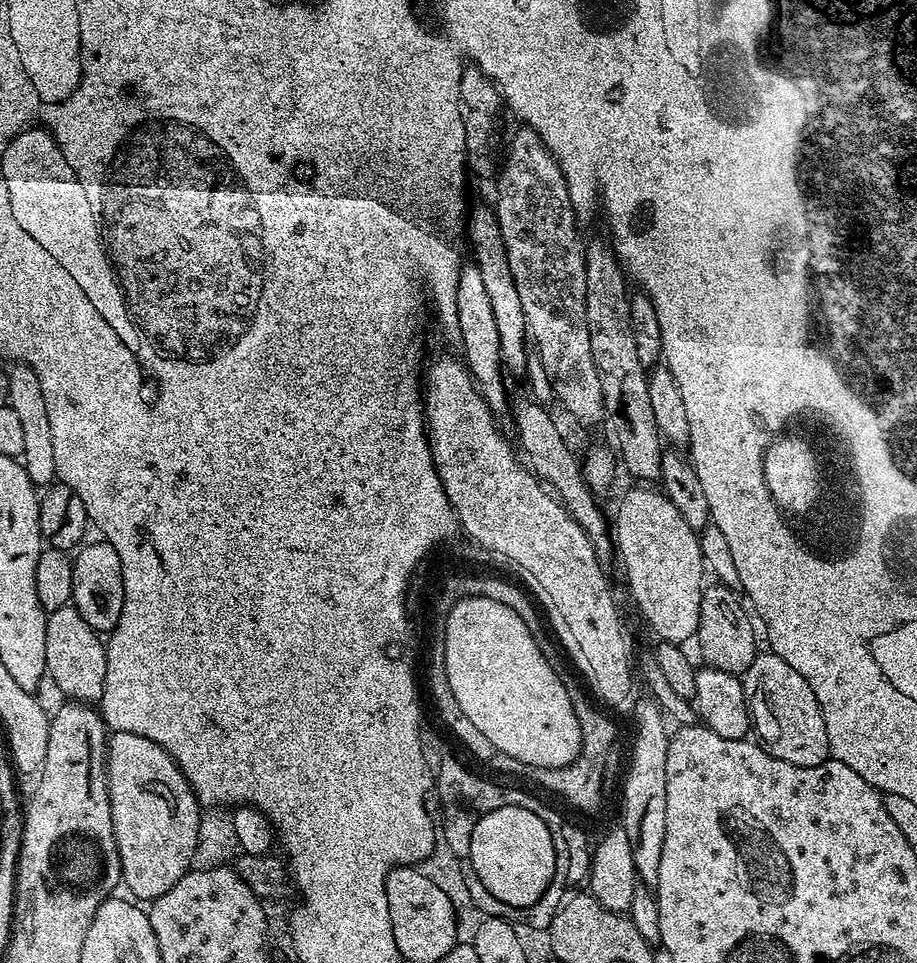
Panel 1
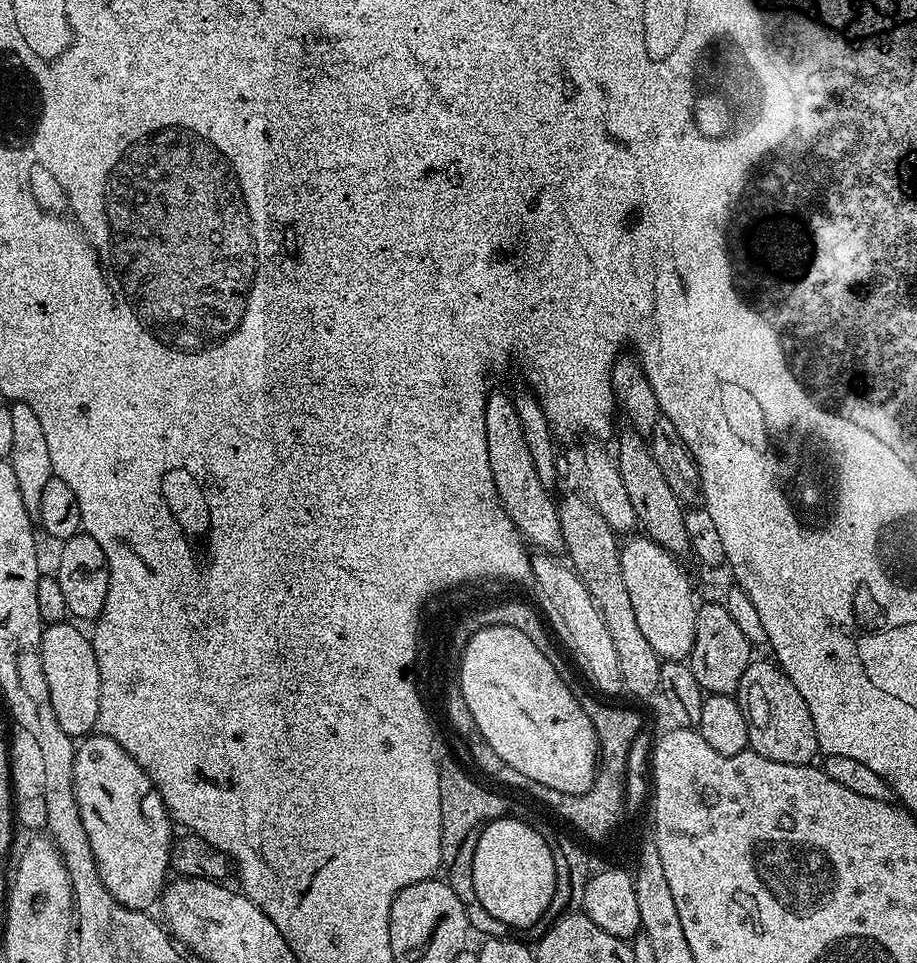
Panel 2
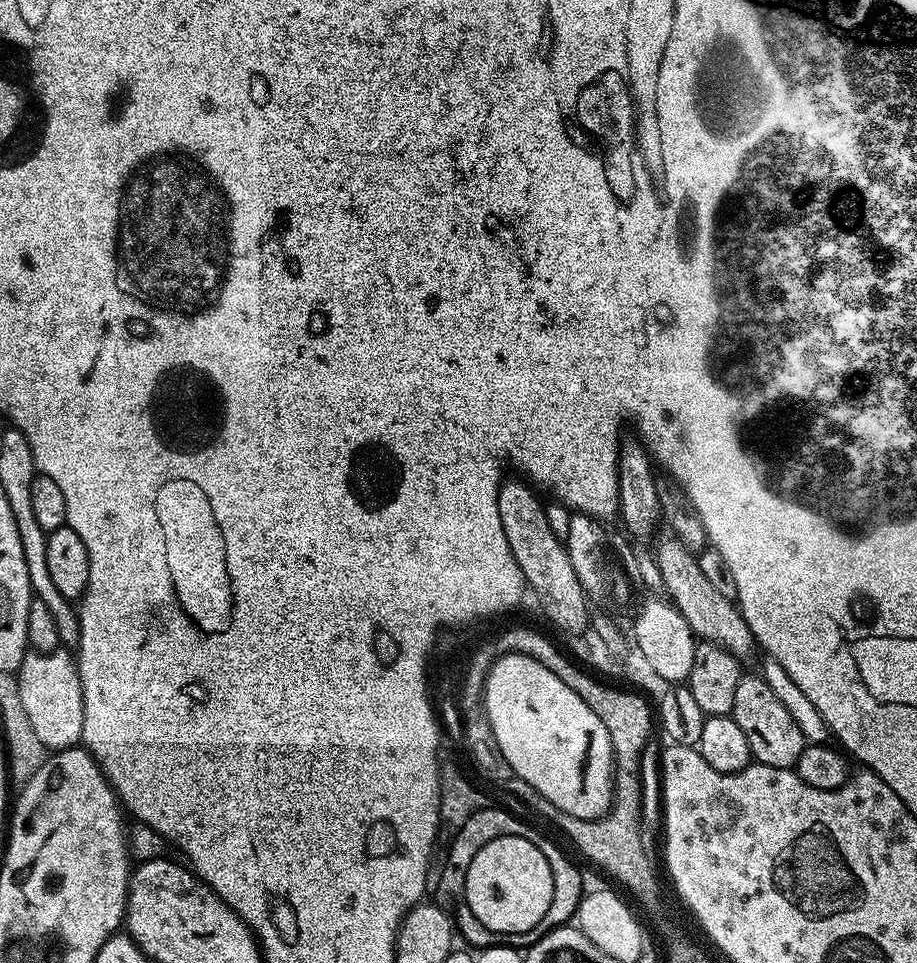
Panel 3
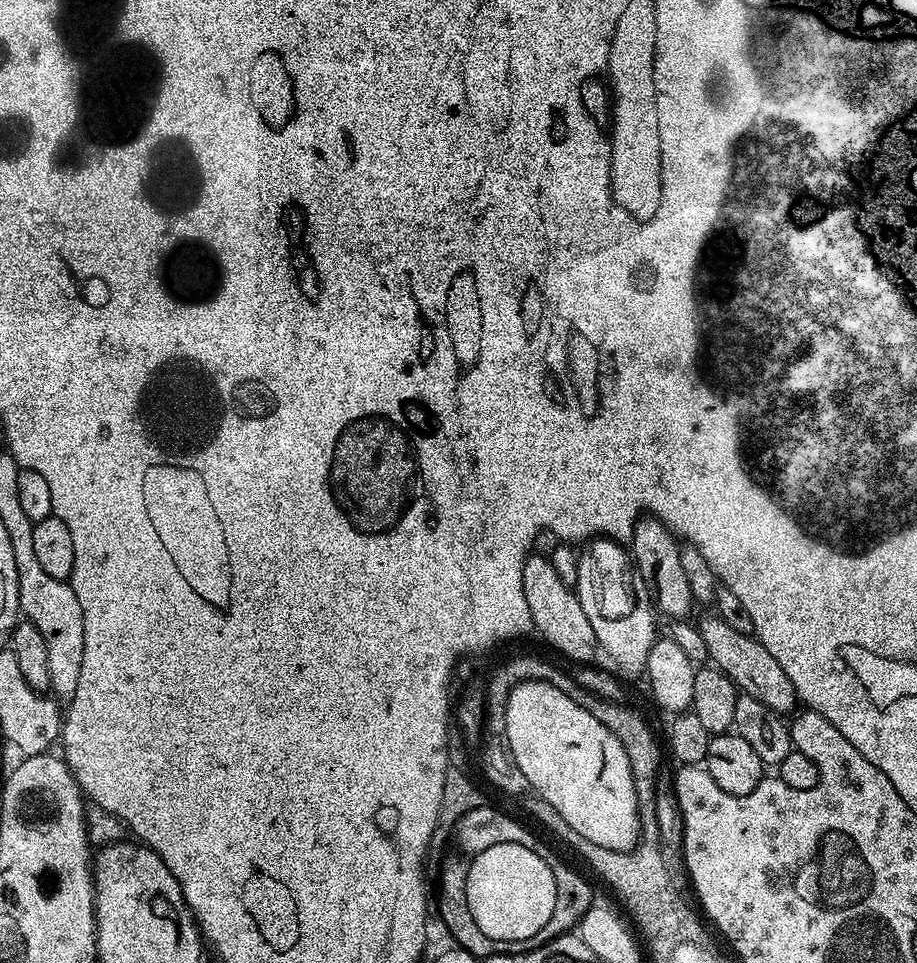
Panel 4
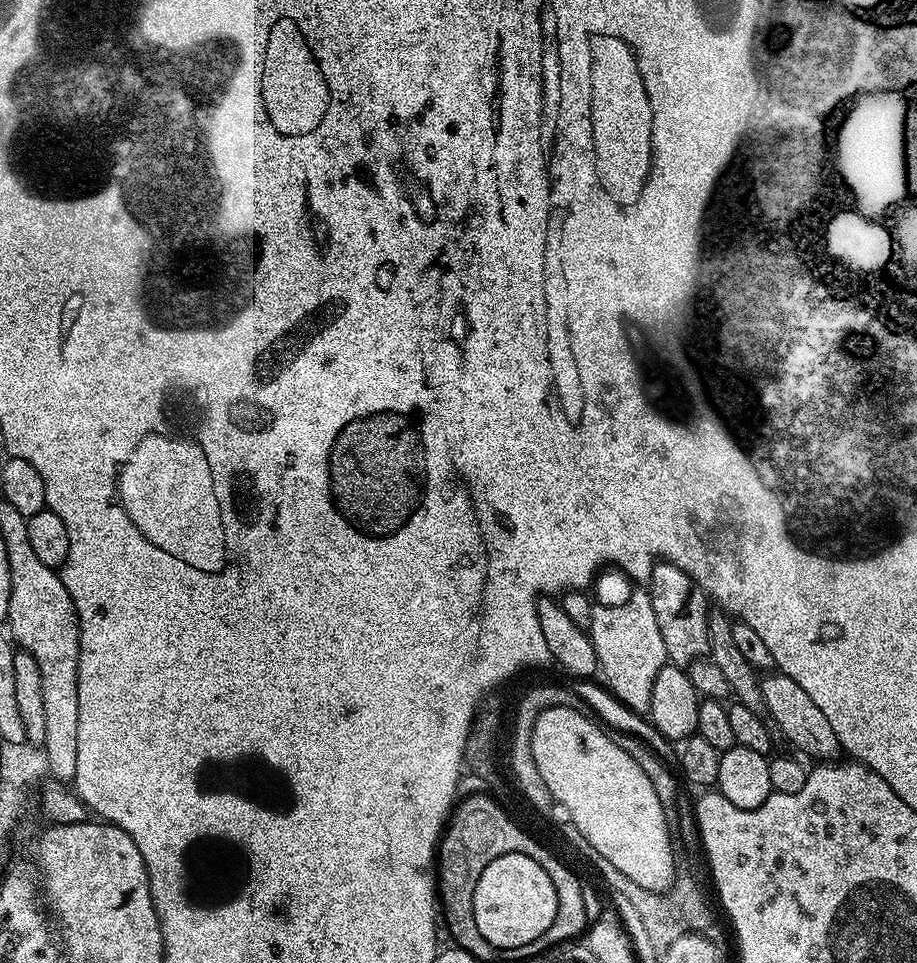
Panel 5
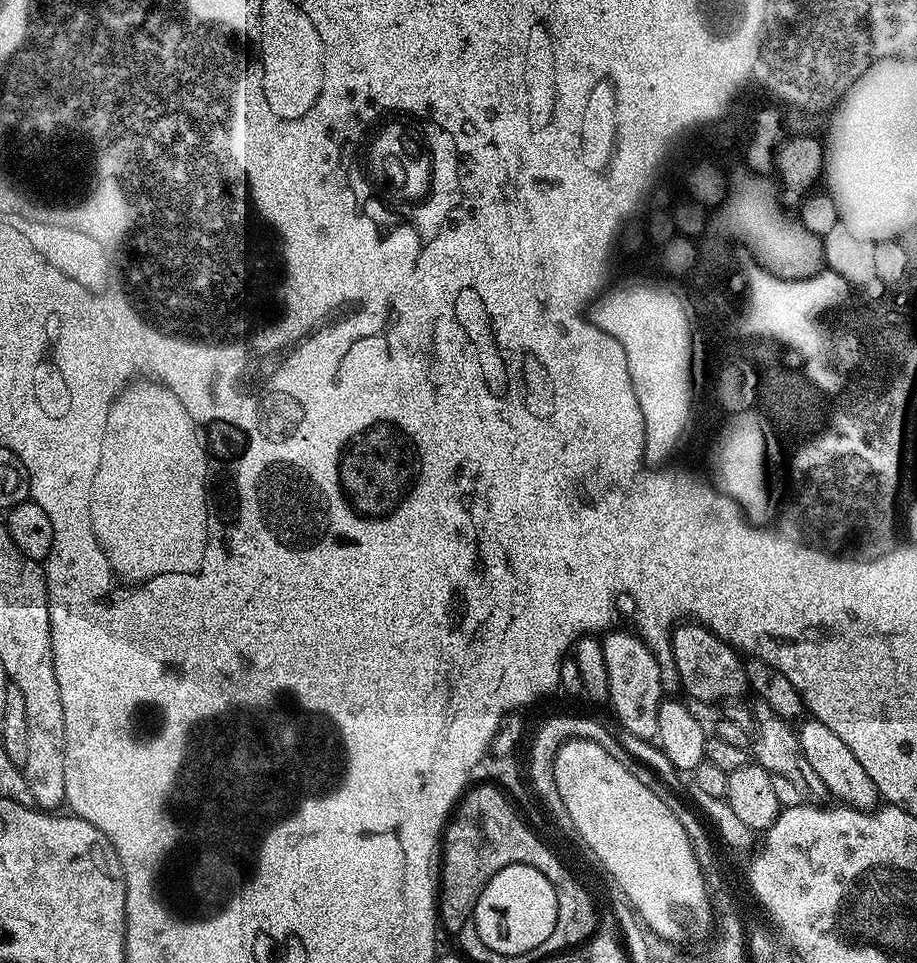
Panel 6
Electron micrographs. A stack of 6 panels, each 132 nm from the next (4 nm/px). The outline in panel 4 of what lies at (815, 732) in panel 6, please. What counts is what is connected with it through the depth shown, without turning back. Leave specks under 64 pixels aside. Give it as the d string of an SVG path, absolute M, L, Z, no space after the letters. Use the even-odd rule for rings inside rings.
M715 614L702 617L700 622L698 621L698 629L706 644L708 660L723 670L743 695L758 698L762 706L781 714L792 714L797 711L798 697L794 682L786 678L782 666L778 666L770 650L766 650L766 646L762 646L762 642L757 640L755 635L747 636L734 630L734 626L730 626L721 616Z

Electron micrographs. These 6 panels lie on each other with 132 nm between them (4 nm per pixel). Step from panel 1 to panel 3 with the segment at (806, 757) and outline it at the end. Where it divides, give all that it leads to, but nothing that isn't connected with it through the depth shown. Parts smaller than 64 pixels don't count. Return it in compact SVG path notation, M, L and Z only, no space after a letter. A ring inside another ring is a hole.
M741 675L738 691L734 693L731 716L734 718L734 722L738 722L742 734L746 734L746 742L750 742L752 759L755 763L775 768L795 769L798 757L802 754L806 743L804 735L798 722L794 722L794 718L790 718L790 710L786 710L786 706L782 706L778 694L774 694L774 690L770 690L763 675Z

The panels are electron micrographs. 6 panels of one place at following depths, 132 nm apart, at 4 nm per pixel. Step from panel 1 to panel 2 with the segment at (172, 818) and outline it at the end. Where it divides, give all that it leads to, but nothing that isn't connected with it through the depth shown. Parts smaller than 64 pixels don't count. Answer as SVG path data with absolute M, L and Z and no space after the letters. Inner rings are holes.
M89 734L76 744L71 779L100 881L123 908L151 909L169 879L174 843L174 821L159 790L122 746L99 734Z

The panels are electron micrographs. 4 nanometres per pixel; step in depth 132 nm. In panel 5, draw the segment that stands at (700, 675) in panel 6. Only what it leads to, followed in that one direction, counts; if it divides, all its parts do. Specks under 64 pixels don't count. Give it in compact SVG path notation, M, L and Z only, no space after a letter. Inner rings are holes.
M657 562L652 566L650 593L655 621L665 642L668 660L676 666L689 666L695 660L703 660L708 651L708 613L710 600L703 591L692 592L692 576L678 566Z

